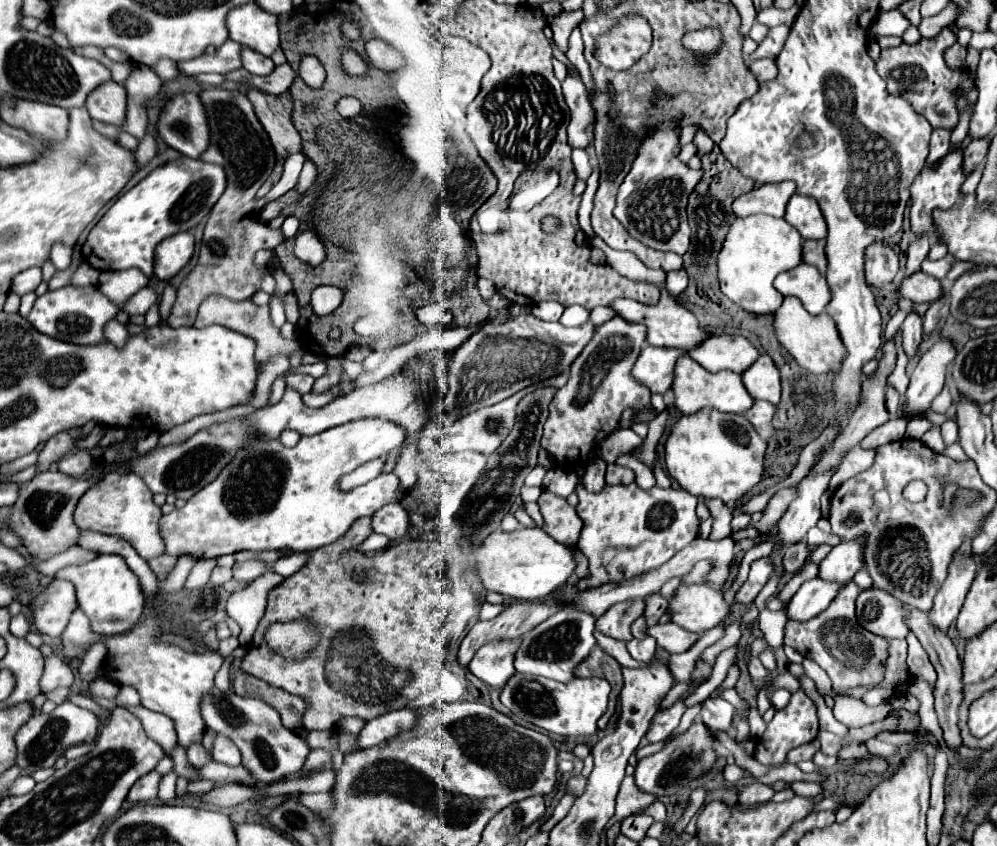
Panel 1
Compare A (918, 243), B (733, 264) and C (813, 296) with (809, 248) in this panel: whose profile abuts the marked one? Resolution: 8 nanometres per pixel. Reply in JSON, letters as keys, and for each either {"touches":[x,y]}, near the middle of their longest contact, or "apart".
{"A":"apart","B":{"touches":[802,250]},"C":{"touches":[815,267]}}

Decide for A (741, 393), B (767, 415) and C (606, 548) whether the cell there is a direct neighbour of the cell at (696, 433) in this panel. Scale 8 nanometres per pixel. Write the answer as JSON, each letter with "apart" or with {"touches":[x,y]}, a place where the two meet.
{"A":{"touches":[714,409]},"B":{"touches":[748,420]},"C":{"touches":[690,493]}}

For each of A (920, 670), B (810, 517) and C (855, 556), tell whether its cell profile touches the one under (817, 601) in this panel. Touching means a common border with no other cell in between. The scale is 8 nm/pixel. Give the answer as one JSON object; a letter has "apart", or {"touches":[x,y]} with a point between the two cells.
{"A":"apart","B":"apart","C":{"touches":[829,581]}}

